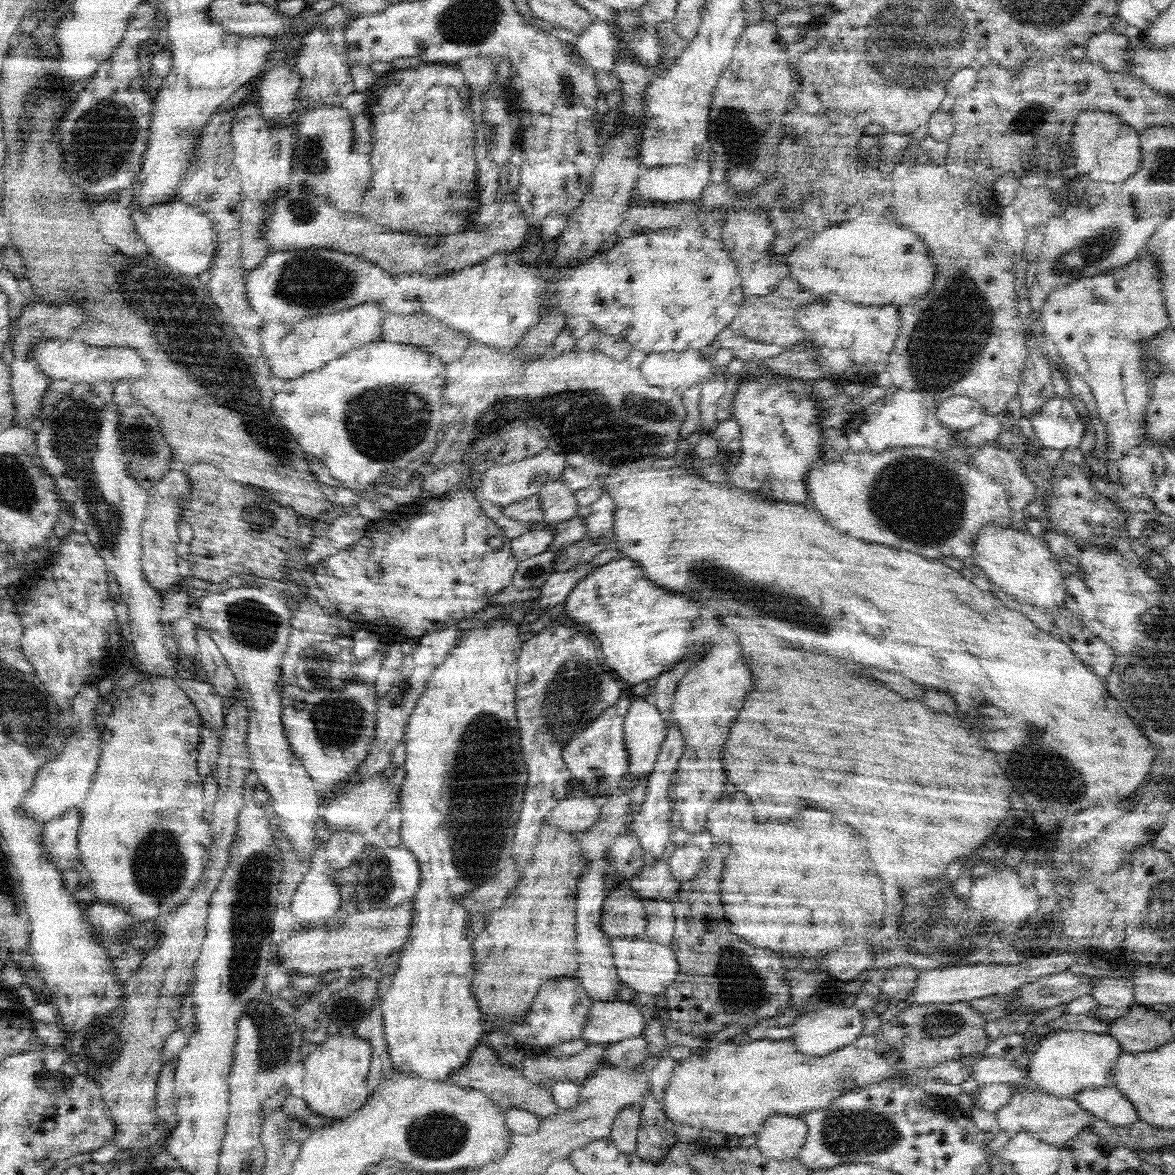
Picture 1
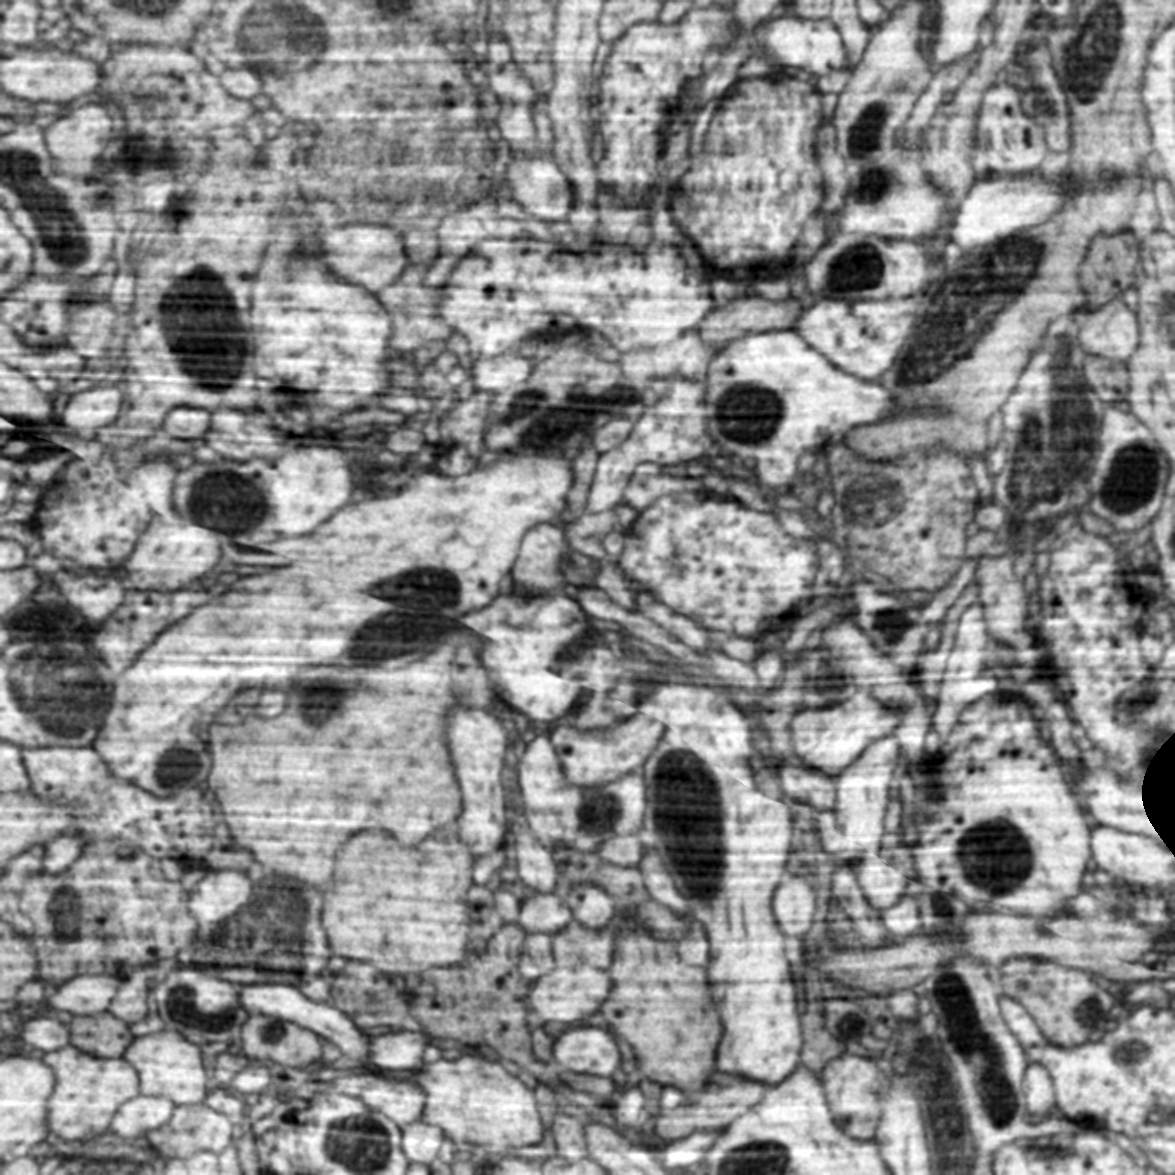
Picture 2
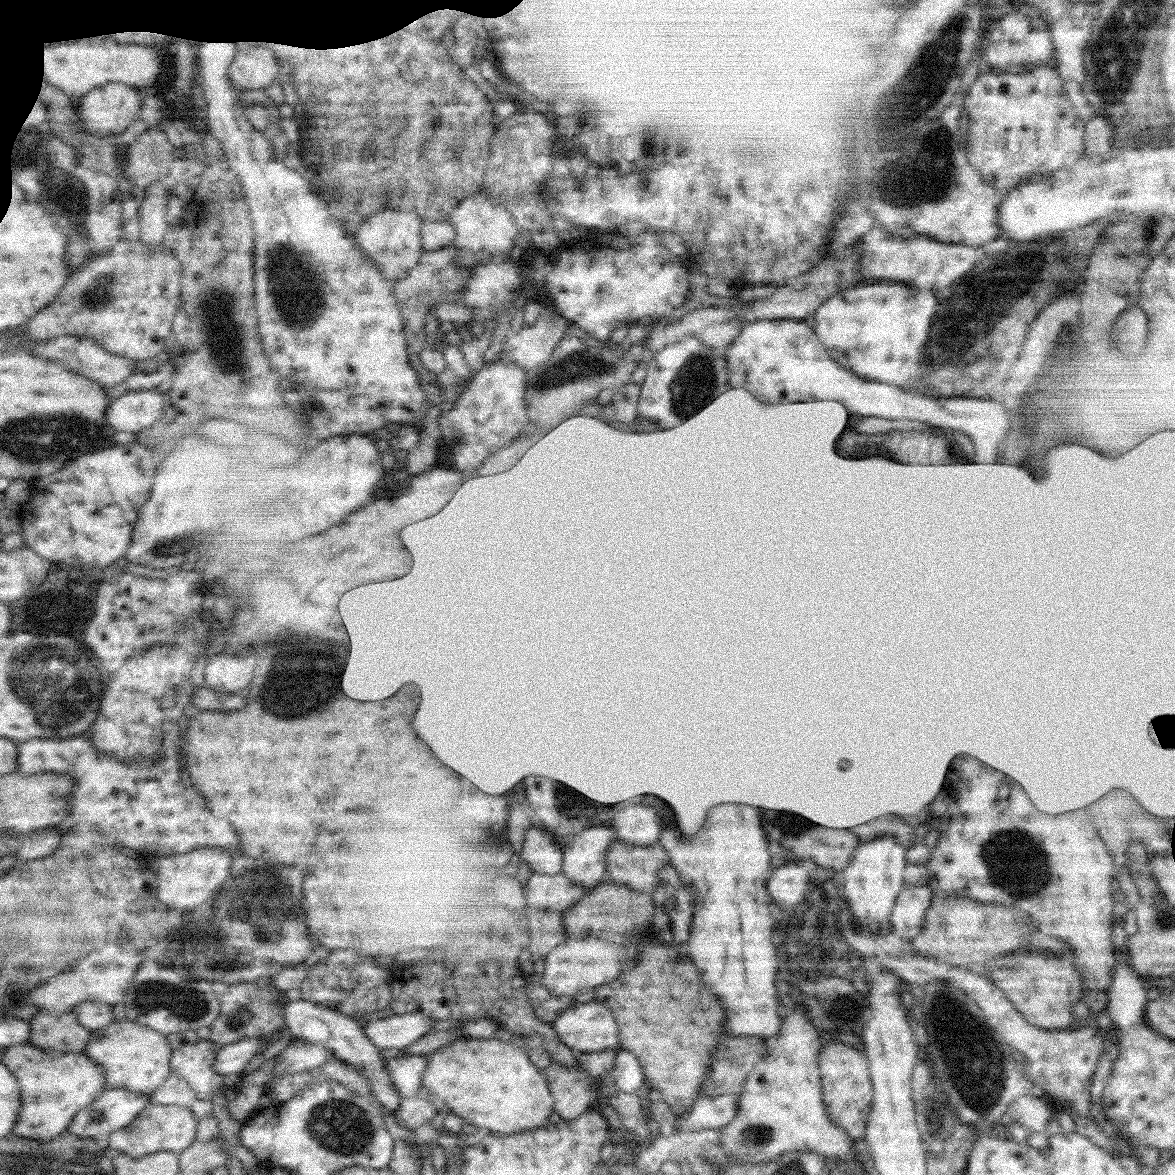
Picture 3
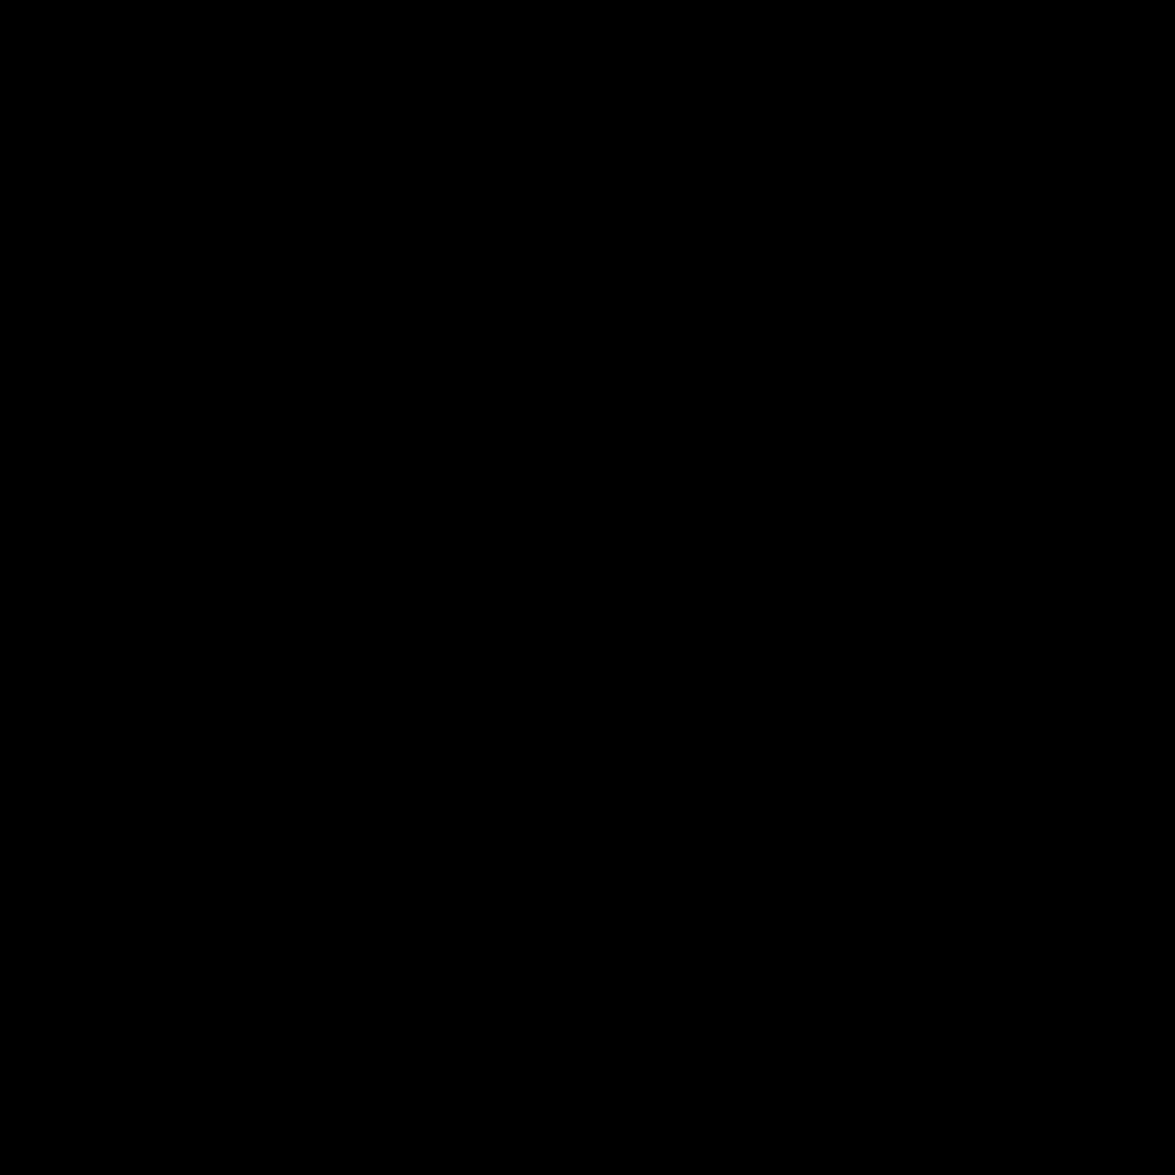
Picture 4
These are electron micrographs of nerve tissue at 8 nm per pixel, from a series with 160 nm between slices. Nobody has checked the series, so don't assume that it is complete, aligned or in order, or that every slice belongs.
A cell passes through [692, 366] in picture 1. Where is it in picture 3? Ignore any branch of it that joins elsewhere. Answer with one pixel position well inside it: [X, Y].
[534, 346]

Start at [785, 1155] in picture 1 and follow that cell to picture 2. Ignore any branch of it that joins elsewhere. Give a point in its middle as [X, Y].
[421, 1142]

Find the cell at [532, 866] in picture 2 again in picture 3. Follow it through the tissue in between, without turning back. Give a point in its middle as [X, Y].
[544, 857]

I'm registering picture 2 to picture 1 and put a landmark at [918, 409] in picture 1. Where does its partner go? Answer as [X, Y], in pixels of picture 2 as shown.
[221, 412]

